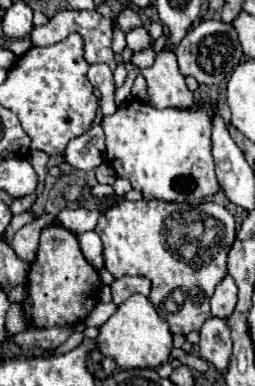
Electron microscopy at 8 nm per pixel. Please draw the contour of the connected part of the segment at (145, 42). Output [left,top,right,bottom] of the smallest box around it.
[127,27,155,53]

